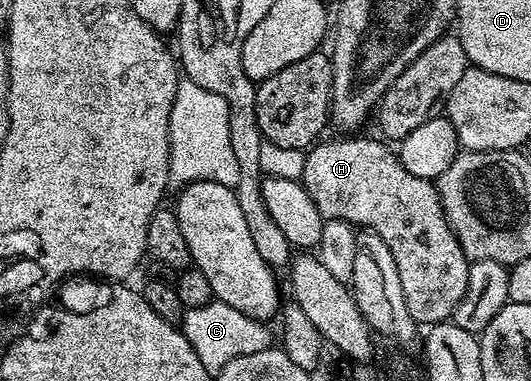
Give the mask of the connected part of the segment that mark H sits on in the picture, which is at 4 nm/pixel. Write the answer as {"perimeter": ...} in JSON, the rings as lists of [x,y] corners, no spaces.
{"perimeter":[[[342,135],[339,141],[319,140],[305,154],[306,162],[300,178],[302,186],[326,221],[346,221],[355,227],[374,229],[376,235],[388,243],[388,251],[392,251],[392,259],[396,259],[396,271],[400,271],[400,287],[404,287],[408,315],[412,315],[415,323],[429,327],[451,320],[454,308],[460,299],[464,299],[464,291],[468,287],[470,260],[464,255],[458,236],[444,215],[437,184],[431,178],[412,175],[412,171],[403,167],[397,152],[385,140],[377,136],[354,137],[358,136]]]}

